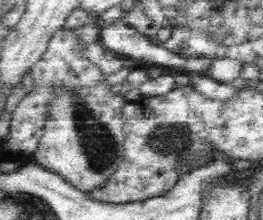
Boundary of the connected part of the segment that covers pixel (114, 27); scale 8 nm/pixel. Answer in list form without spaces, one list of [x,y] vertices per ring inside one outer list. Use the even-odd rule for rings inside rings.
[[[120,21],[101,29],[100,42],[109,50],[116,52],[121,57],[160,65],[160,67],[164,67],[164,71],[196,73],[196,75],[206,76],[213,64],[211,57],[188,57],[188,59],[180,57],[165,47],[152,43],[152,40],[146,35],[132,30],[132,27],[125,27],[120,24]]]

